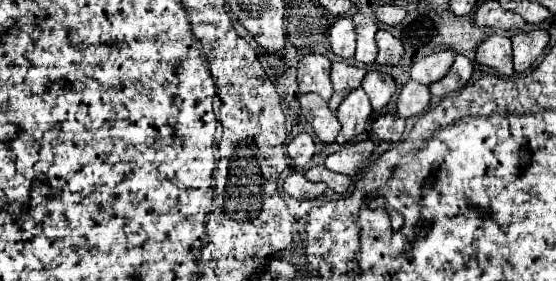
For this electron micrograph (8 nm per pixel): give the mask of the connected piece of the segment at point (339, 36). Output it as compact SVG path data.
M341 17L339 21L333 23L333 27L329 29L329 43L331 43L331 51L345 59L351 61L355 55L355 29L351 23L351 17Z

